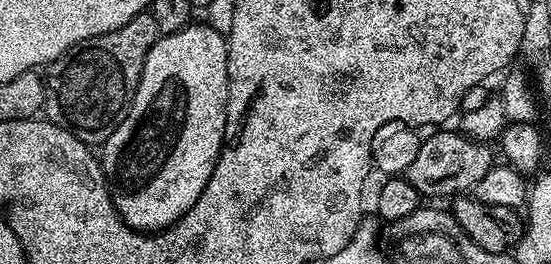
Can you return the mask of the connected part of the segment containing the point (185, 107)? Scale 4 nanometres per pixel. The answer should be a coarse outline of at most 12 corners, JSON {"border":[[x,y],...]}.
{"border":[[160,35],[101,147],[115,212],[166,231],[227,124],[227,40]]}

